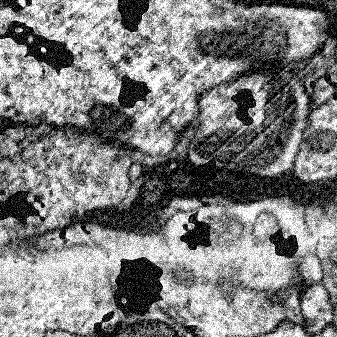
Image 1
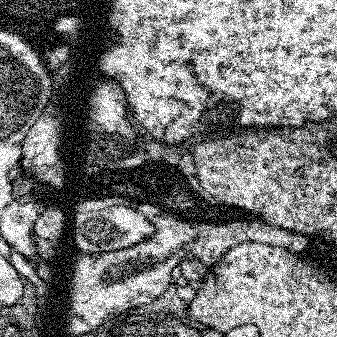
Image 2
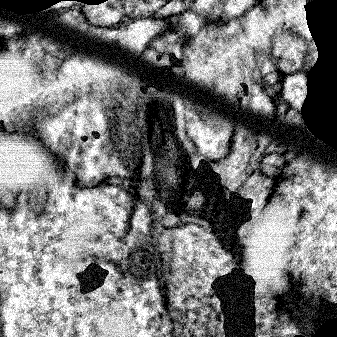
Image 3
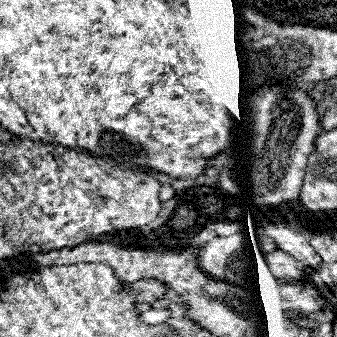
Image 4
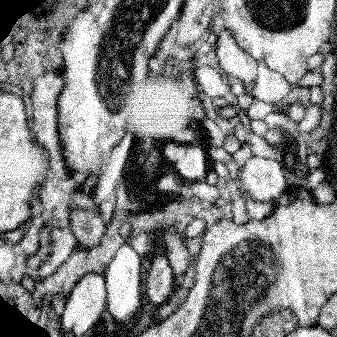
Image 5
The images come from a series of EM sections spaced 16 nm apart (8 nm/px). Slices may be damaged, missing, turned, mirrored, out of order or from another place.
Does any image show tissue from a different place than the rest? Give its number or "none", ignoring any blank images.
5

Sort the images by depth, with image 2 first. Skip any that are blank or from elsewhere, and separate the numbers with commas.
2, 3, 4, 1

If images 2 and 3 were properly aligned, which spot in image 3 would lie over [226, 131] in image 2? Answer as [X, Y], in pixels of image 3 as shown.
[156, 266]

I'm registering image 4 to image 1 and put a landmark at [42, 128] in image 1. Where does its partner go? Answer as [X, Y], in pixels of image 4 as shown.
[55, 148]

